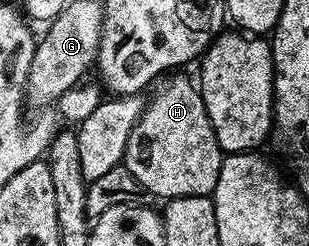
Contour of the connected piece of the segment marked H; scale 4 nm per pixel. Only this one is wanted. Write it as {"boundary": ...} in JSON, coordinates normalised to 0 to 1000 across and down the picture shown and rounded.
{"boundary":[[[583,305],[547,309],[547,329],[492,398],[476,398],[453,496],[440,504],[434,533],[421,533],[395,667],[495,805],[667,801],[699,772],[706,695],[728,626],[693,549],[693,516],[680,500],[680,467],[660,431],[638,333],[625,317],[618,329],[608,313],[570,309]]]}

